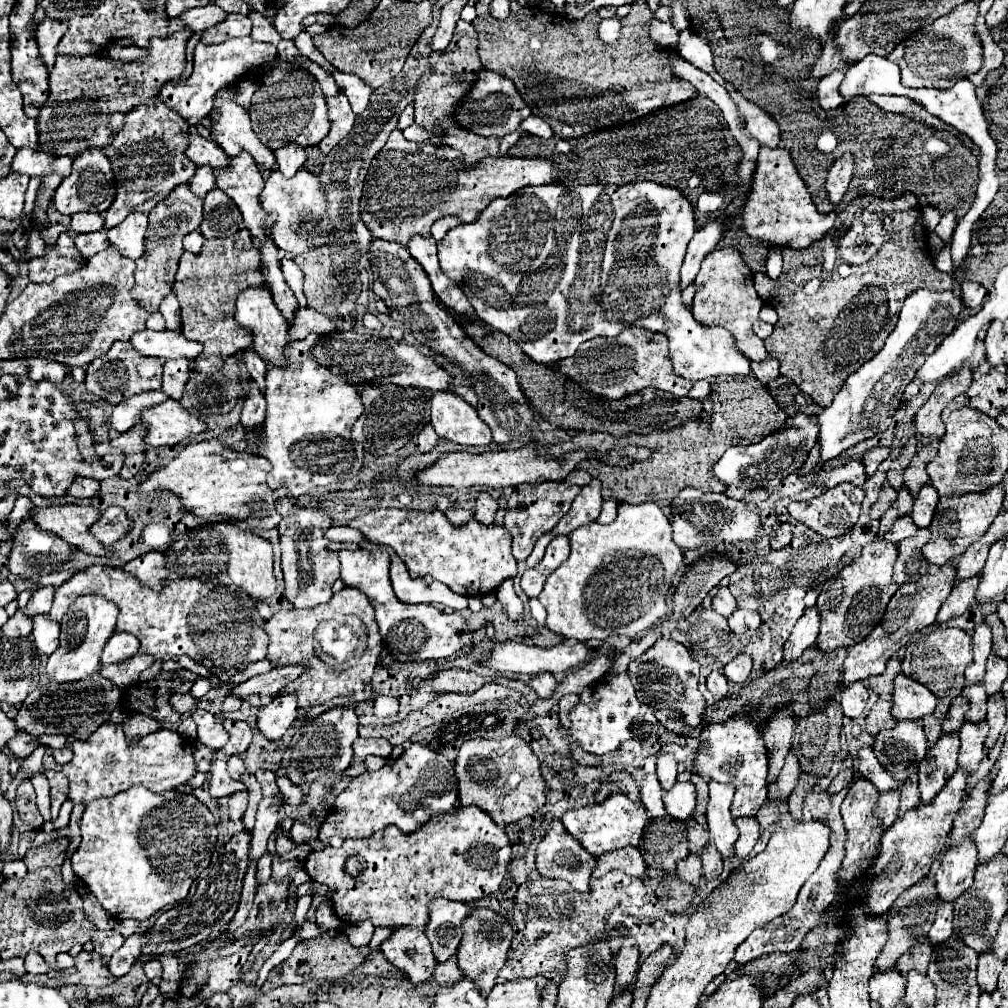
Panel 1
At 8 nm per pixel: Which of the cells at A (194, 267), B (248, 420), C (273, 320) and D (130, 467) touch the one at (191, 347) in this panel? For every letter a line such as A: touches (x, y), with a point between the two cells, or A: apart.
A: touches (193, 340)
B: apart
C: apart
D: apart

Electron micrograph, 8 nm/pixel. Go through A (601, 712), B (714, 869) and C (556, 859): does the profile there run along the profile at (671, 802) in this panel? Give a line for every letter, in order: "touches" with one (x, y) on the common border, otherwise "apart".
A: apart
B: apart
C: apart

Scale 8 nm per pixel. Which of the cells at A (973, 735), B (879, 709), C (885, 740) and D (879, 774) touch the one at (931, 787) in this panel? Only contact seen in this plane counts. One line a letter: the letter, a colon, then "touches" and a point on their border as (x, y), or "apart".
A: touches (958, 750)
B: apart
C: touches (922, 759)
D: apart

